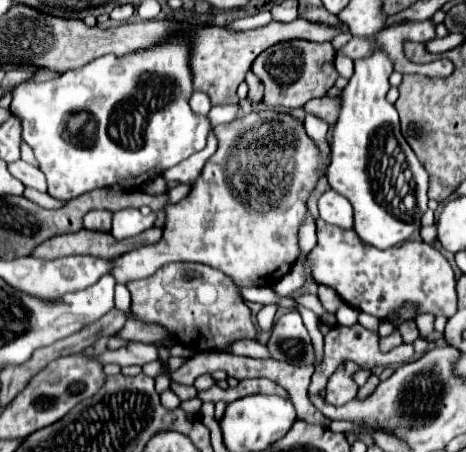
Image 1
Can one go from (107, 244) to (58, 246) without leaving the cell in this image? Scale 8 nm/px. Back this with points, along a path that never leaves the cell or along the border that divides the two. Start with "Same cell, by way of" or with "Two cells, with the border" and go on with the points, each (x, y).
Same cell, by way of (81, 240)

